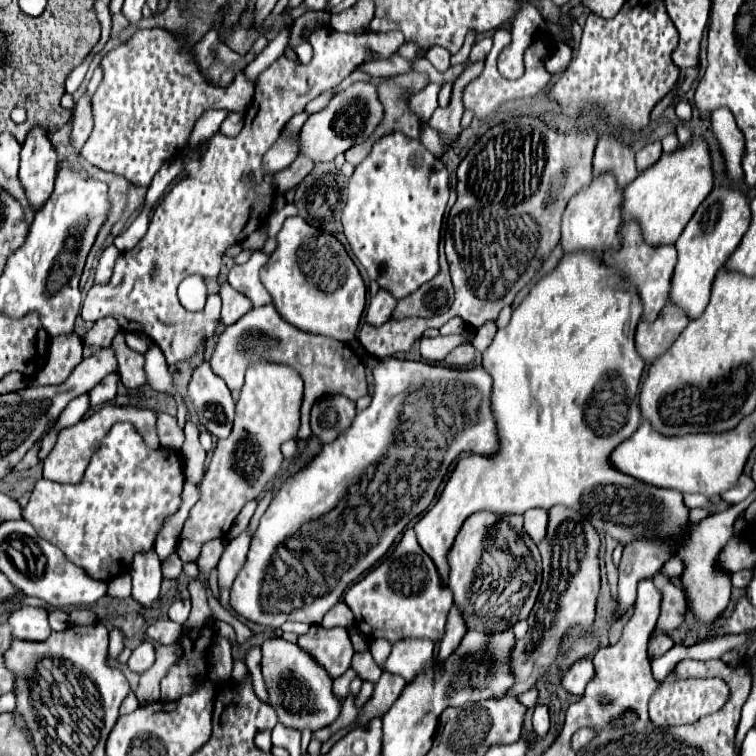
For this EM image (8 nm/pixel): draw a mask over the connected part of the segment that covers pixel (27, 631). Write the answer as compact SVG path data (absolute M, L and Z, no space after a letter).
M19 607L9 615L7 621L13 627L15 639L21 641L45 641L51 635L47 611L37 607Z

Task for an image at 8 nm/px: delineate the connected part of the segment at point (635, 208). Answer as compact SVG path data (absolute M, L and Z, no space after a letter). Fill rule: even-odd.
M693 139L673 153L663 153L661 159L639 173L625 187L623 201L623 223L637 221L643 229L643 237L651 245L675 243L683 233L685 225L693 217L695 209L705 201L713 189L711 155L705 139Z

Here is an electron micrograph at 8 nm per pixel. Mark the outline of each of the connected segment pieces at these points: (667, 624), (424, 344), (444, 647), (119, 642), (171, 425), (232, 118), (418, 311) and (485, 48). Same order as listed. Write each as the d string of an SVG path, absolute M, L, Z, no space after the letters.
M661 571L653 577L653 583L663 593L657 631L671 633L675 627L679 627L683 623L683 615L685 615L685 607L687 607L685 595L683 595L681 589L671 587L671 581Z
M449 335L449 337L433 337L433 339L421 339L421 357L427 363L441 363L455 347L467 343L463 335Z
M453 603L449 617L447 617L447 627L445 627L445 635L441 639L441 649L439 649L439 661L447 659L447 655L451 655L451 651L455 651L455 645L461 643L463 635L465 635L467 627L465 627L465 619L463 613L459 611L459 607Z
M113 629L109 635L109 665L117 665L117 655L123 649L123 635L119 629Z
M159 413L159 417L157 417L157 433L159 433L161 445L169 447L169 449L177 449L179 451L183 441L185 441L185 433L177 425L177 419L167 415L167 413Z
M229 113L225 117L225 121L221 123L221 133L227 135L227 137L239 135L241 129L243 129L243 115L241 113Z
M441 251L441 269L431 283L425 283L415 291L415 295L409 295L407 299L401 299L391 315L391 319L407 319L407 317L435 317L439 313L445 313L453 303L453 285L449 277L449 267L445 261L445 255Z
M485 37L485 39L477 41L477 43L473 45L473 49L471 49L471 55L469 55L469 59L467 59L467 65L475 63L475 61L483 61L489 51L491 51L491 37Z

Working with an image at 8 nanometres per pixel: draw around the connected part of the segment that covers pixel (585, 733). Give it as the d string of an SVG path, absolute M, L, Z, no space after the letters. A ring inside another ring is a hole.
M581 729L581 731L577 731L577 733L573 735L573 749L579 751L583 745L587 745L587 743L591 741L593 735L595 735L595 733L593 733L591 729Z

